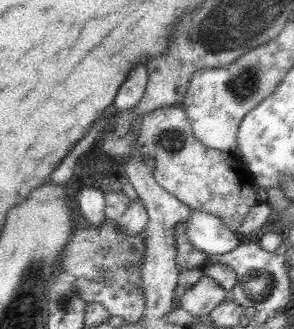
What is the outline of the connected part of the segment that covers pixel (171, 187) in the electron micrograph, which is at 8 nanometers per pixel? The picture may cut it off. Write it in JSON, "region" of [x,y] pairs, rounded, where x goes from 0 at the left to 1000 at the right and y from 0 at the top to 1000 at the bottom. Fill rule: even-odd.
{"region":[[[609,316],[507,337],[476,359],[466,401],[398,419],[361,389],[320,450],[371,480],[425,480],[456,450],[476,474],[514,474],[527,511],[517,535],[534,559],[653,638],[728,650],[779,696],[799,705],[844,638],[881,614],[867,602],[864,553],[830,511],[823,486],[779,459],[752,462],[697,450],[650,404],[643,365]]]}

